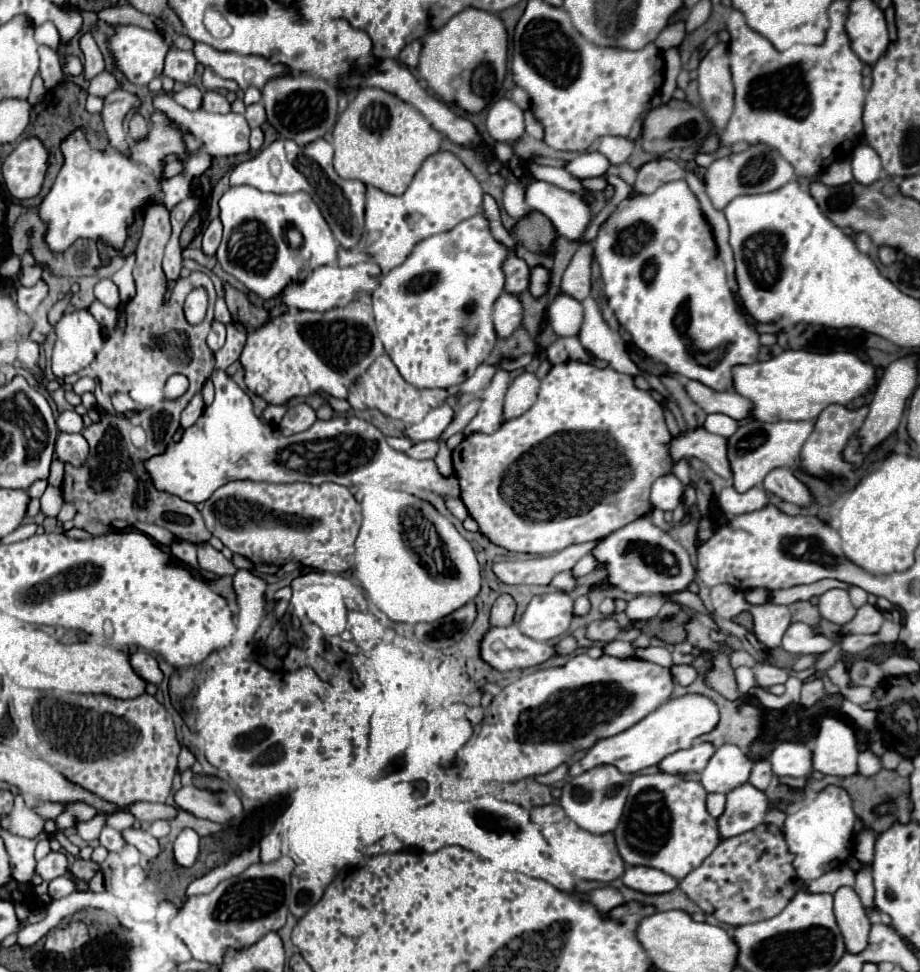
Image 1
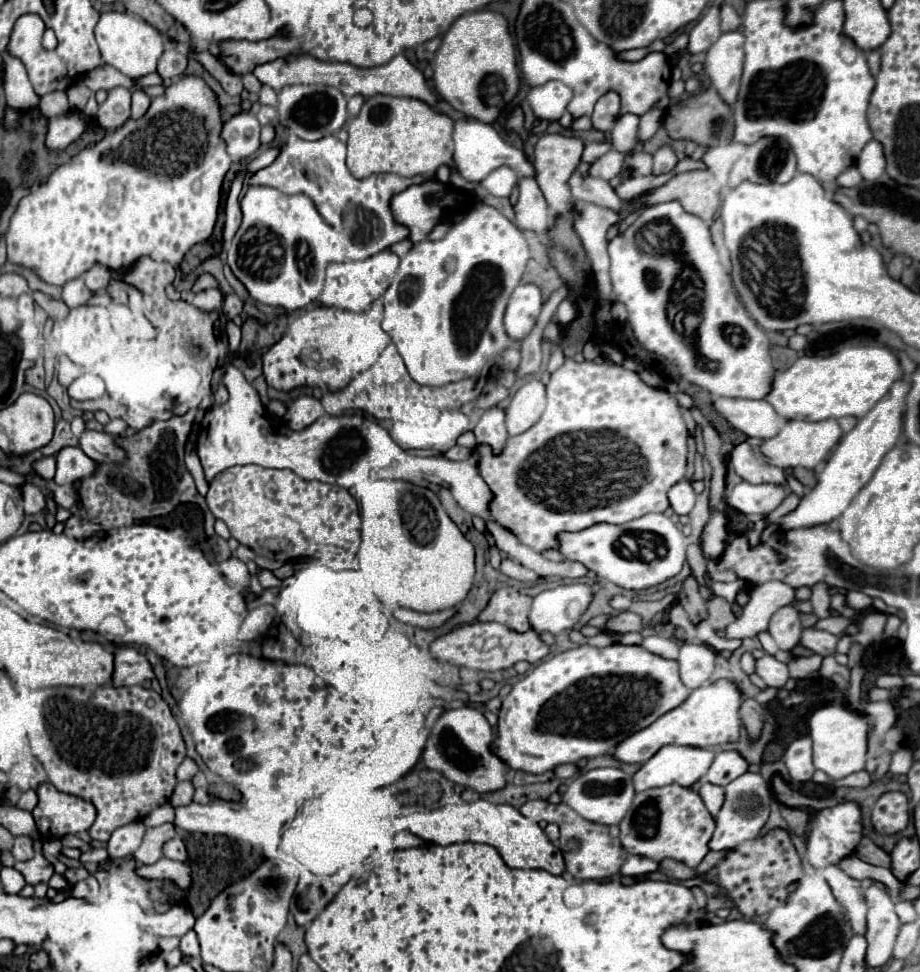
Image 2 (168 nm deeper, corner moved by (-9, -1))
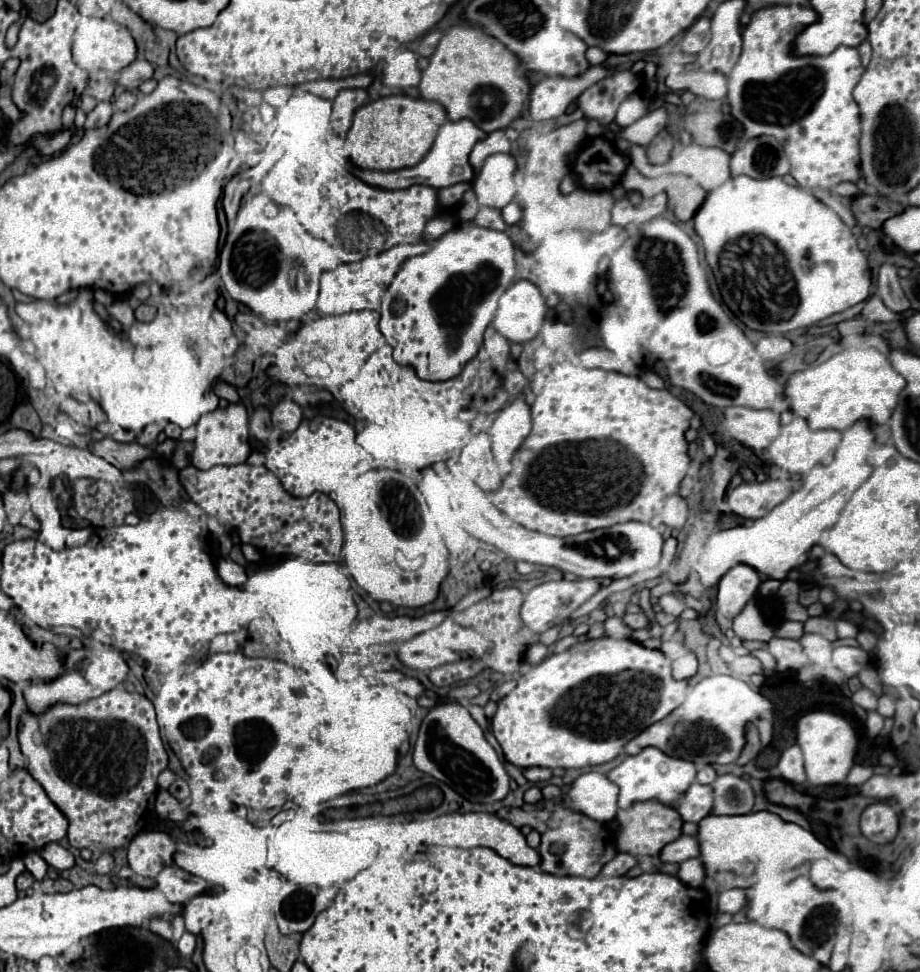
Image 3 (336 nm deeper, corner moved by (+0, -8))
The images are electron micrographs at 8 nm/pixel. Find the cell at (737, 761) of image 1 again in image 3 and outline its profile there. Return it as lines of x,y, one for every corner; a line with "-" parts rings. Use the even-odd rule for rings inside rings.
704,765
704,767
698,771
696,781
698,781
698,783
702,783
702,785
712,785
712,783
716,781
716,777
718,777
716,769
714,769
712,765

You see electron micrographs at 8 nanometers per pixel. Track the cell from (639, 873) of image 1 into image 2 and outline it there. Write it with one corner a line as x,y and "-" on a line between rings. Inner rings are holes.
629,856
629,858
623,862
619,874
621,874
621,876
641,876
641,874
655,872
657,866
659,866
659,864
657,864
655,860
649,860
649,858
645,858
645,856

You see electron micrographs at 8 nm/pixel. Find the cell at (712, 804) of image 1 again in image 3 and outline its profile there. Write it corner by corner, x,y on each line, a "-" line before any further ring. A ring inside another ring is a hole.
692,783
690,789
678,801
678,813
682,815
684,821
700,823
700,819
704,819
704,815
712,813
712,803
714,803
712,787

